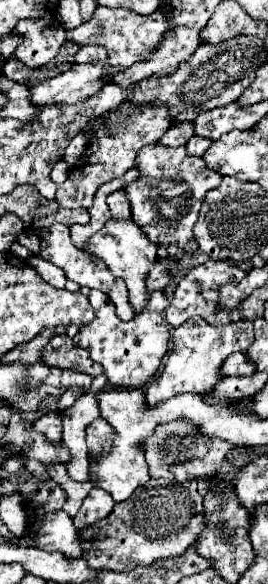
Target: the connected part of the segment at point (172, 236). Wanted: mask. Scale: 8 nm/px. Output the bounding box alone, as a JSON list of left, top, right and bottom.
[124,142,222,252]

